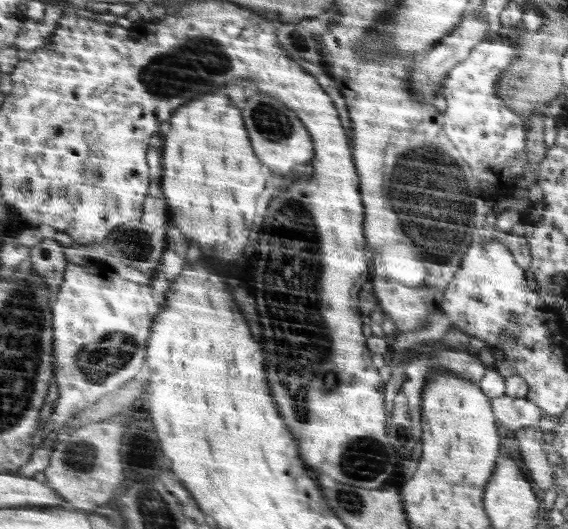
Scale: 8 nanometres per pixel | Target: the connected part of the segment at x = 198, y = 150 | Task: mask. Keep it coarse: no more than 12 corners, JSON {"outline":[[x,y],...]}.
{"outline":[[175,110],[162,185],[205,259],[239,261],[265,187],[241,111]]}

